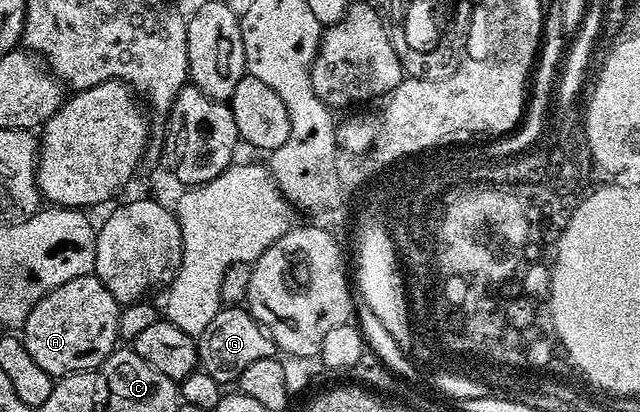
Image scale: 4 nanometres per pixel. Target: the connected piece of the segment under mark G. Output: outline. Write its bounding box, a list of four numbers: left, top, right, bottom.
[196,307,275,387]

